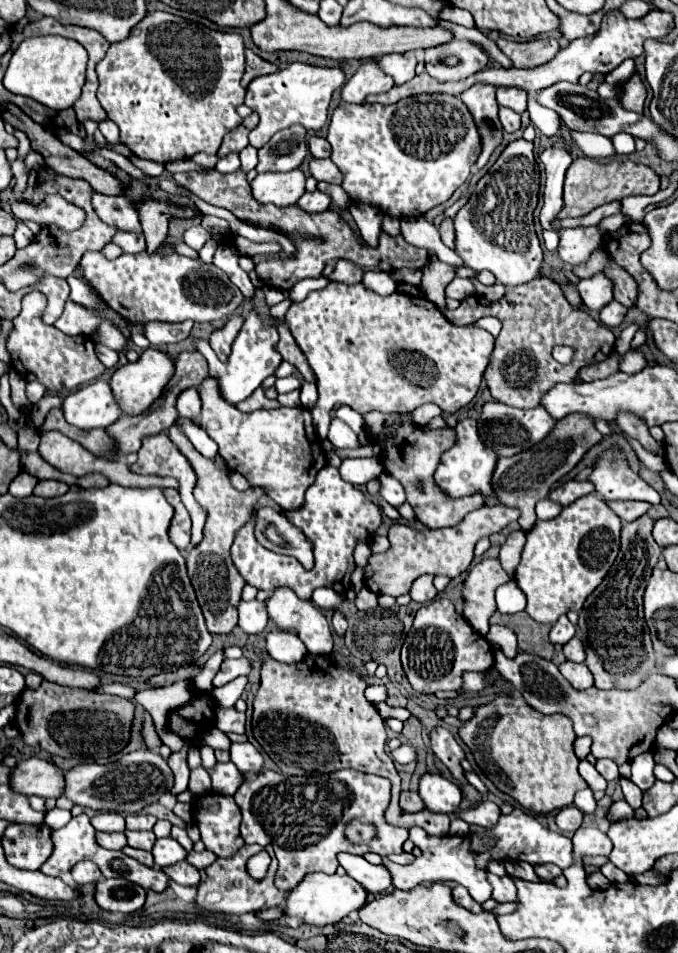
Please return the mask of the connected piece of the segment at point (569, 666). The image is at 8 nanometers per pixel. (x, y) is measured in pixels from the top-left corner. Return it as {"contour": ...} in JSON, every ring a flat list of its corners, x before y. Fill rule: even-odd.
{"contour":[[564,662,558,666,560,674,572,684,572,688,576,690,586,690,594,684,594,678,590,674,590,670,586,668,586,664,576,664,576,662]]}

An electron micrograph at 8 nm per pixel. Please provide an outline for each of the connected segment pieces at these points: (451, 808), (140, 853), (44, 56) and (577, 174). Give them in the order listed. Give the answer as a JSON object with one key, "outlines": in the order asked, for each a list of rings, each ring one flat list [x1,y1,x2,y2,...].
{"outlines":[[[424,774,420,778,420,798,424,800,424,806,430,812,454,814,460,806,462,794,454,782,438,774]],[[126,846,126,848,122,848,122,852,124,852,126,856,130,856,130,858,134,858,134,860,138,860,138,862,144,864,144,866,154,866,154,858,152,858,152,854,146,852,146,850,136,850,136,848]],[[62,36,26,38,18,44,18,48,12,54,12,60,4,76,4,86,14,94,34,98,36,102,48,108,64,110,70,108,76,98,80,98,80,92,84,88,82,84,86,80,86,66,88,54,84,46,76,40]],[[576,158,566,172,564,210,560,212,560,216,582,218,606,202,620,200,626,196,636,196,636,194,656,194,658,188,660,188,660,178,650,166,636,164,632,160,610,160,606,164,600,164,590,158]]]}

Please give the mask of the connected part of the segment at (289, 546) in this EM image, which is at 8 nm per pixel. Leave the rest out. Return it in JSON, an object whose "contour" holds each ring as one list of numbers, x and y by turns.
{"contour":[[260,508,256,510,256,524,254,524,256,540,276,552,298,558,304,568,312,568,312,544,306,536,286,520,286,516,274,508]]}

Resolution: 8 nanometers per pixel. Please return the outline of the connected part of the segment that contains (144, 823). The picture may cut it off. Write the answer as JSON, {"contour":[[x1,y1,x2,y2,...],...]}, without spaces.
{"contour":[[142,814,126,816,126,828,128,830,152,830,154,822,156,822,154,816,142,816]]}

